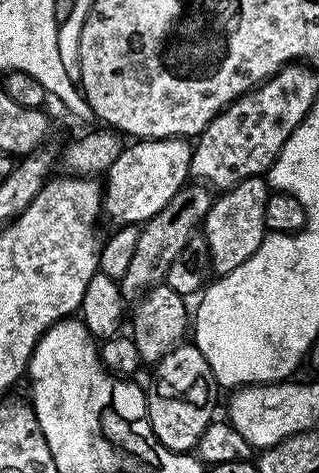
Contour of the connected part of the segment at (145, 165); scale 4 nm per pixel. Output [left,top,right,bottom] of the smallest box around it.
[103,139,193,225]

